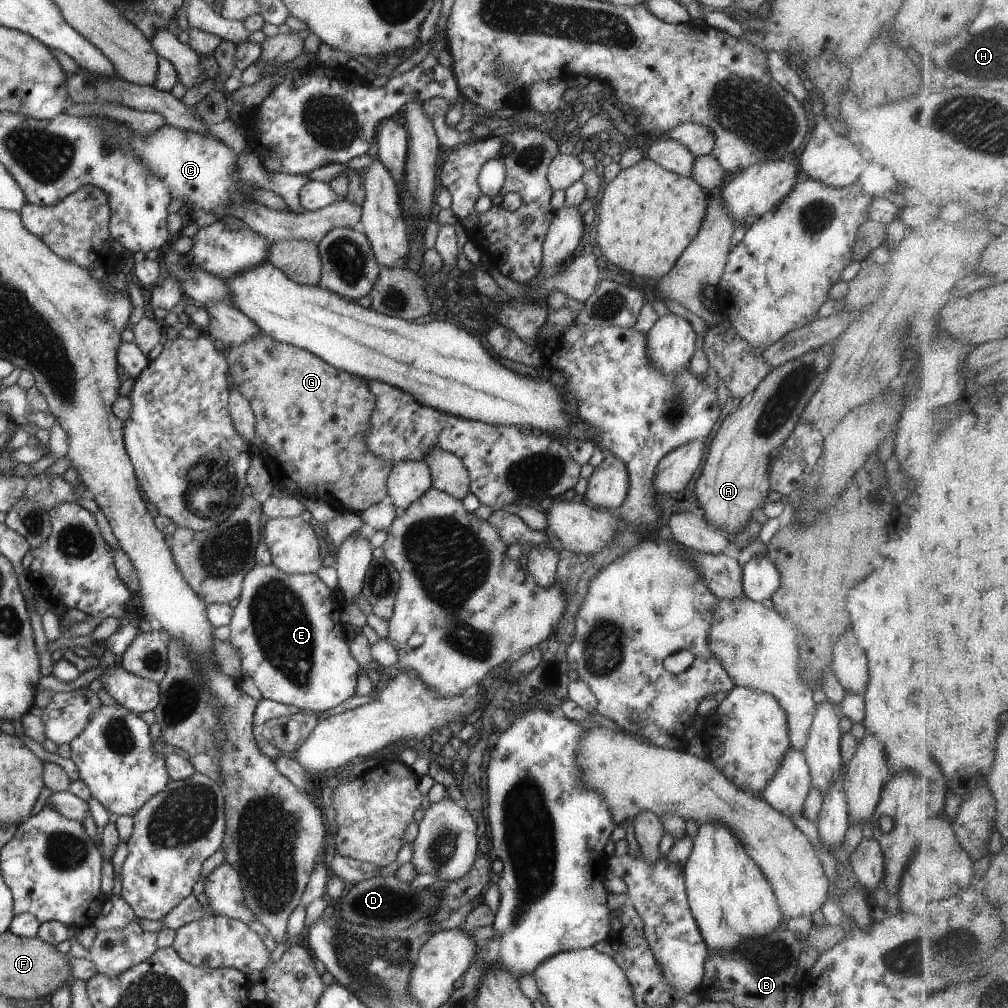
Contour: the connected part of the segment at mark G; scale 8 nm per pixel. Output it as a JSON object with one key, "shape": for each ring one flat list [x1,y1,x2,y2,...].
{"shape":[[265,333,244,344,231,346,227,360,231,385,237,386,254,410,255,434,264,444,262,450,256,451,263,458,275,486,279,485,293,497,308,494,325,501,338,512,355,514,381,503,388,496,387,479,393,464,376,458,364,440,370,414,376,405,376,396,370,391,368,380,337,370,308,350,277,342]]}

